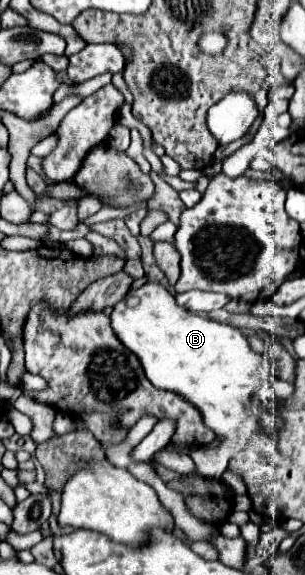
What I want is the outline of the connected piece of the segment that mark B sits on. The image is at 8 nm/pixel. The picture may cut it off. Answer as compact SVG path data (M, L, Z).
M157 281L145 283L139 289L127 291L127 295L119 303L113 305L109 319L111 319L111 327L113 327L115 335L119 337L119 341L139 357L147 379L157 389L175 391L181 397L185 397L187 401L191 401L201 411L205 425L223 437L223 443L219 447L215 447L215 449L203 447L203 449L197 449L197 453L191 453L191 459L195 461L197 471L201 471L203 477L219 479L223 475L223 471L227 469L231 457L245 447L247 439L251 437L251 433L255 429L255 413L257 413L255 393L273 379L267 373L267 363L269 363L267 355L253 353L247 337L239 329L235 329L227 323L199 317L197 313L191 313L191 311L179 307L175 303L175 297Z

